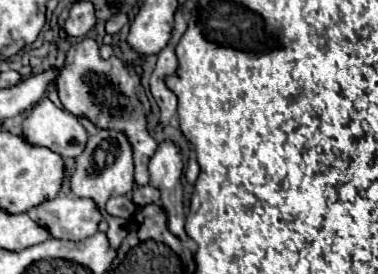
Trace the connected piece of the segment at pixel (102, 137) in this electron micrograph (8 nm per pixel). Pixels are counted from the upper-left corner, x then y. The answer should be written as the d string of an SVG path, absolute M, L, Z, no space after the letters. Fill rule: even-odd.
M98 131L92 135L84 147L84 151L74 159L76 167L70 173L70 189L76 197L92 199L96 207L100 209L102 217L107 221L109 227L106 232L111 247L118 248L122 240L128 234L125 229L126 221L121 218L110 216L105 210L105 204L110 197L126 195L134 187L134 161L132 161L132 147L124 133L120 131Z

